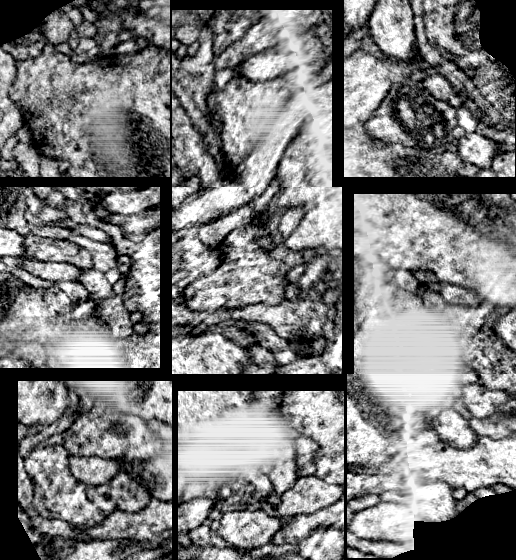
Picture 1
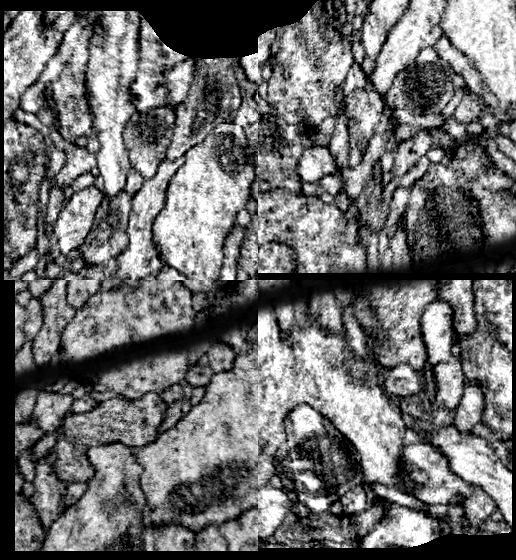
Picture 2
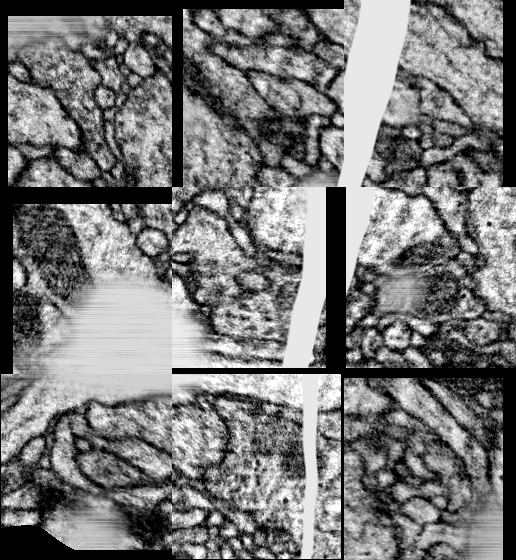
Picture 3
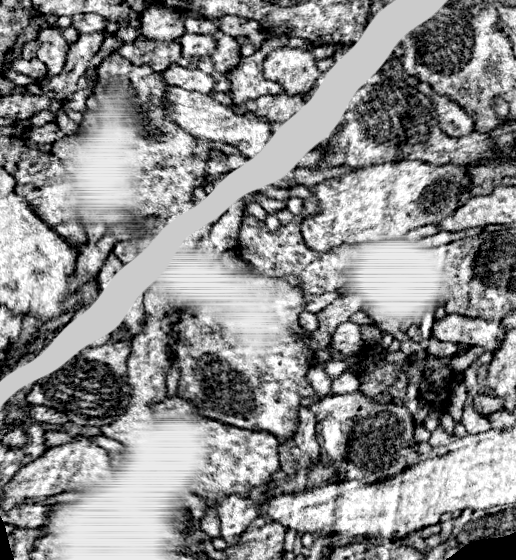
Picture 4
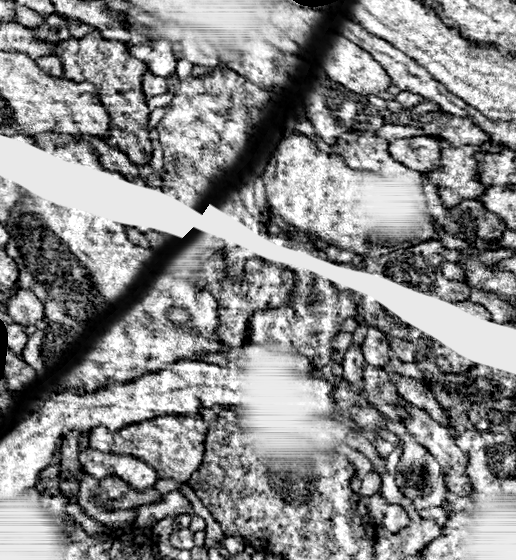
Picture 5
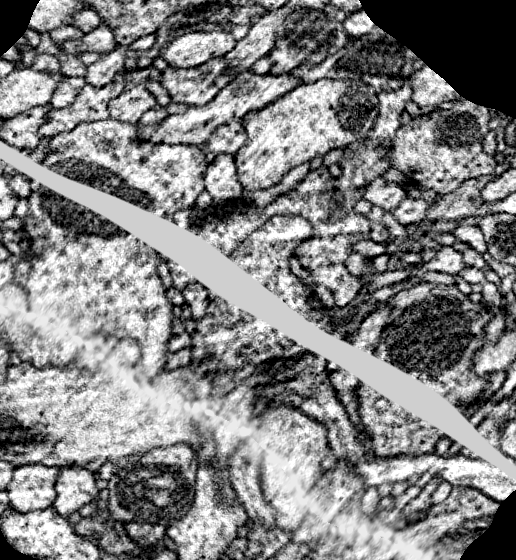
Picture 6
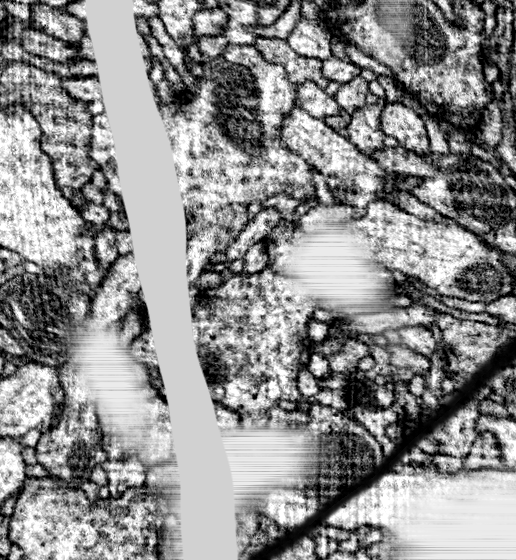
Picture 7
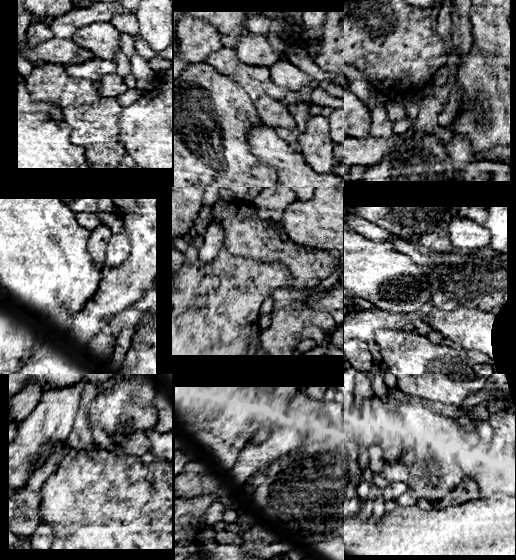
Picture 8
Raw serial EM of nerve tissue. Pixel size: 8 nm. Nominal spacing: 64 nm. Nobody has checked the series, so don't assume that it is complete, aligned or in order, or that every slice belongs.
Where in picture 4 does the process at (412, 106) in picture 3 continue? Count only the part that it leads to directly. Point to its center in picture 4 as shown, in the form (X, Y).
(293, 67)

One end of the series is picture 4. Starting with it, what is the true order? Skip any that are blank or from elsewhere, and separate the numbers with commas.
4, 7, 8, 6, 2, 1, 5, 3

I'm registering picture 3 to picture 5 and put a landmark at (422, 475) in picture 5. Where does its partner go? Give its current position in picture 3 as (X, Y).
(448, 471)

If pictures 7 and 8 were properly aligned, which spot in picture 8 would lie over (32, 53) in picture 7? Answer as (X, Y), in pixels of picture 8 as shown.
(62, 62)

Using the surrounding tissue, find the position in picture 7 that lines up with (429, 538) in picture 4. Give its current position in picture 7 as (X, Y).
(337, 544)

